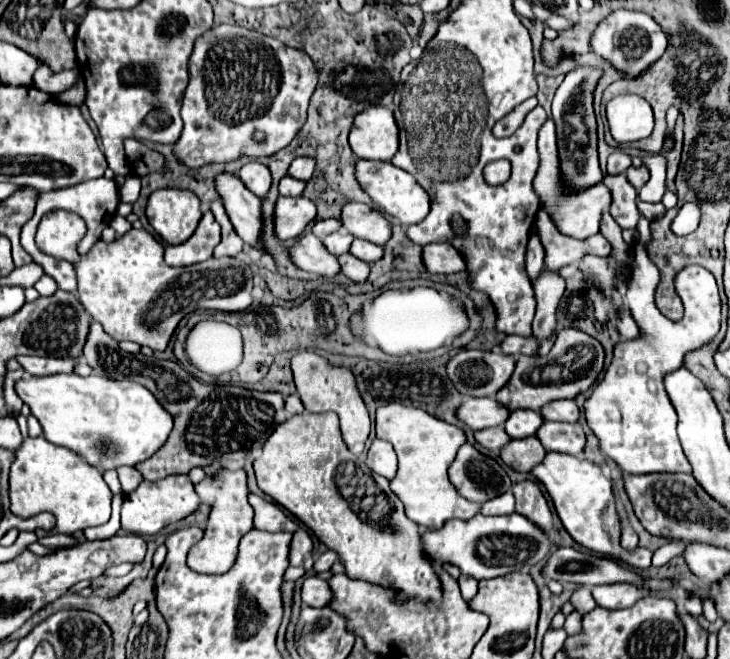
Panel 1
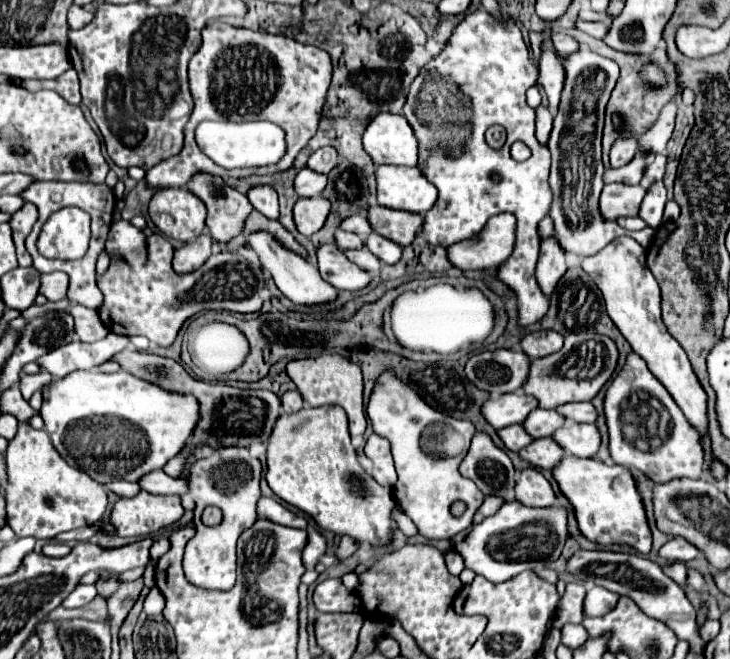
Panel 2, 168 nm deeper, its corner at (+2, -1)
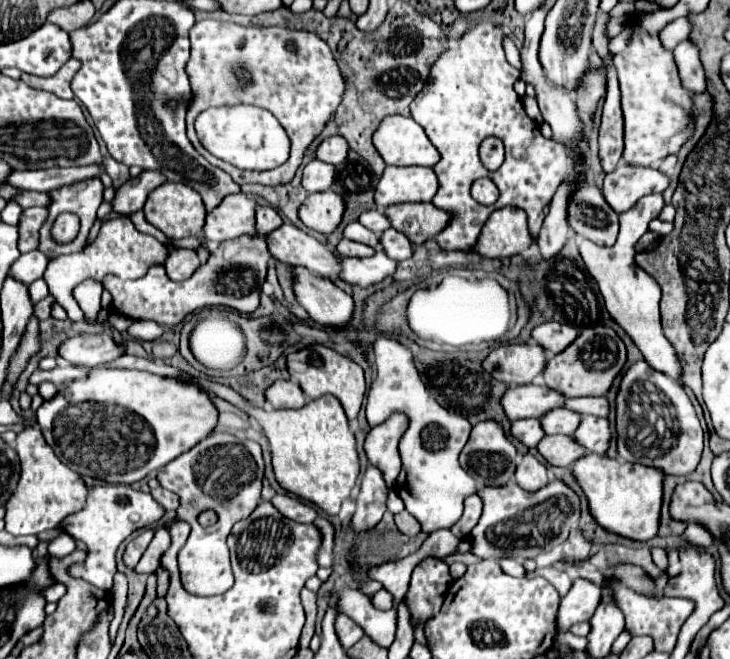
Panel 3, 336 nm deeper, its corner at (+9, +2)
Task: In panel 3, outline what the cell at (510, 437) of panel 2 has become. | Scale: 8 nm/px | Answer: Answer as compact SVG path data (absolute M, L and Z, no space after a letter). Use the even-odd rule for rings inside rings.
M520 419L512 423L512 437L520 439L528 447L536 447L544 437L544 431L538 419Z

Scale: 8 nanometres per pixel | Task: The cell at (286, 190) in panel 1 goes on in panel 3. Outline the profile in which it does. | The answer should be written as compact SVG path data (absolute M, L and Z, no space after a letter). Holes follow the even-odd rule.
M320 159L310 161L304 167L304 175L302 175L302 187L308 193L316 193L316 191L326 191L334 181L334 165L324 163Z

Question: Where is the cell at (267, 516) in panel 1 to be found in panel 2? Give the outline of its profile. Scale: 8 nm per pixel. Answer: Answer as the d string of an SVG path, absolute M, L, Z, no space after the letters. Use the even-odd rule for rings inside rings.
M259 498L257 502L257 518L269 518L271 522L277 522L281 526L289 528L307 528L307 520L303 514L293 514L289 508L285 508L281 502L273 498Z

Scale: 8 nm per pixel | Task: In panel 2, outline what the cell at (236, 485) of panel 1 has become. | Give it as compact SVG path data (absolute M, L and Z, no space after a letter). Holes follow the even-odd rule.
M221 448L209 458L197 460L189 468L189 492L195 496L196 534L185 546L183 570L191 584L211 590L229 590L235 584L235 546L243 530L255 522L255 504L261 496L259 492L261 462L249 456L245 448ZM207 506L217 506L223 512L223 520L217 526L205 526L201 522L201 512Z

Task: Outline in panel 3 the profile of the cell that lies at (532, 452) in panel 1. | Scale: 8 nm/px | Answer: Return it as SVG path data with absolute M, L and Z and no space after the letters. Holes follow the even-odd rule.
M572 435L544 437L538 443L538 451L544 455L544 459L550 465L556 465L556 467L570 467L578 457L588 453L580 443L576 443Z

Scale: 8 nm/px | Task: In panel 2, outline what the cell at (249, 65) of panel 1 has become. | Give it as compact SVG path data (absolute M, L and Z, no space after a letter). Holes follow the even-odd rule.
M213 22L209 26L203 28L201 32L203 36L203 44L199 48L199 52L191 58L189 62L189 86L191 86L191 96L195 102L195 110L185 126L185 142L179 154L175 154L173 158L167 158L165 162L159 162L157 166L153 166L151 170L147 170L147 182L149 186L185 186L193 174L205 170L207 174L215 174L215 176L247 176L247 174L273 174L279 170L287 170L297 152L309 142L309 138L317 132L317 122L319 122L319 114L321 114L321 106L331 82L331 60L329 54L325 50L319 50L315 46L309 44L301 44L293 38L287 36L275 36L275 34L267 34L267 32L253 32L247 28L237 28L237 26L229 26L223 22ZM205 120L231 120L231 122L239 122L239 120L269 120L277 126L281 126L285 130L285 144L287 144L287 152L285 158L281 158L281 162L263 166L265 170L257 170L257 168L239 168L239 170L223 170L221 166L217 166L215 162L211 162L195 144L195 128L205 122Z

